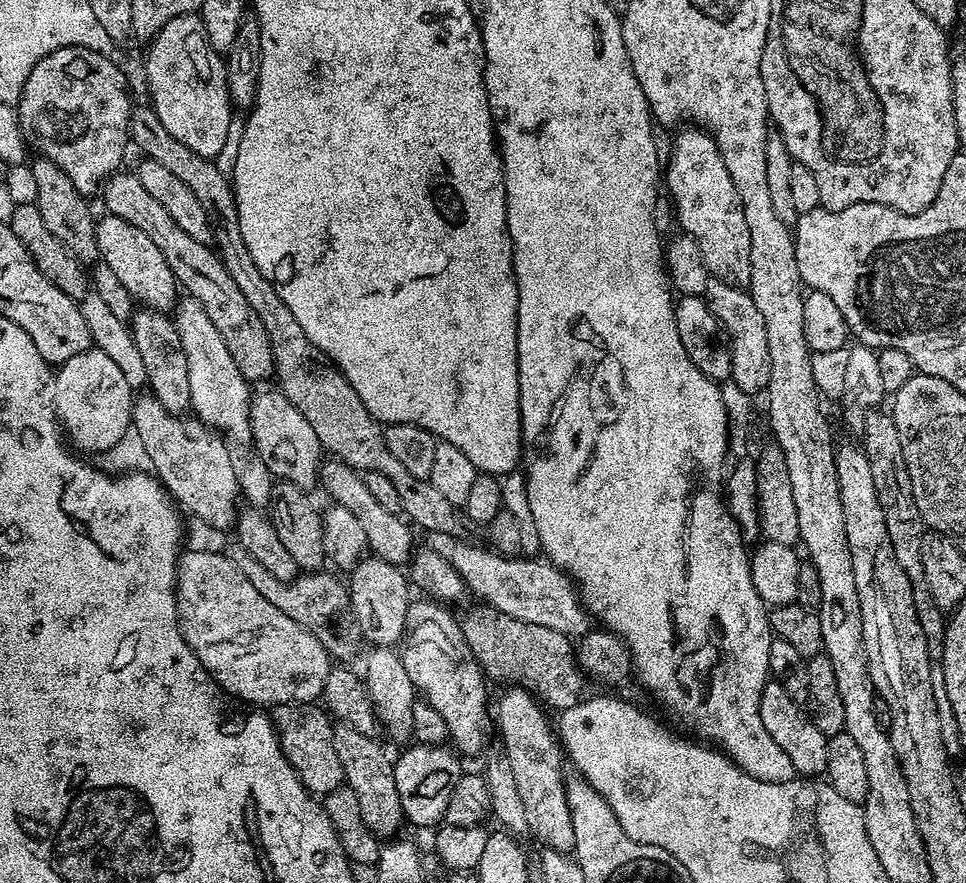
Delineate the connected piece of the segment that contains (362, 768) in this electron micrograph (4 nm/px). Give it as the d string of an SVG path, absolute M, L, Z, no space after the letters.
M343 722L334 727L334 750L338 750L338 762L342 762L344 784L358 797L362 822L370 826L377 838L392 838L399 833L396 831L400 827L405 827L406 821L398 798L398 786L394 786L393 757L388 757L387 750L378 741L376 736L362 734L362 730L354 730L354 726Z

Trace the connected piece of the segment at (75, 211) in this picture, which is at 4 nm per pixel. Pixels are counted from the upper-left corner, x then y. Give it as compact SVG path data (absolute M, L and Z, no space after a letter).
M36 158L36 161L31 161L30 167L34 174L34 186L38 186L35 206L42 214L42 222L46 222L50 234L54 234L54 238L58 238L58 242L62 242L62 246L66 246L66 250L70 250L70 254L74 254L81 264L91 265L100 251L96 237L97 217L92 216L89 201L74 188L70 178L53 161Z

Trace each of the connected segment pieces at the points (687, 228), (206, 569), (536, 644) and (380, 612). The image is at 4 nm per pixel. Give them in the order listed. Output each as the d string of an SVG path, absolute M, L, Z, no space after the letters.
M684 126L677 132L680 133L676 136L676 145L666 156L666 184L668 180L668 192L676 203L676 216L684 227L681 229L698 242L698 250L702 250L702 258L715 279L747 285L750 278L750 230L746 230L746 214L742 214L742 198L738 198L738 190L734 190L734 178L730 170L726 170L726 162L722 162L722 154L709 132L695 126Z
M185 551L181 555L180 563L176 565L176 612L180 616L182 634L190 646L190 650L194 650L198 662L202 662L205 670L214 677L216 685L237 701L248 706L275 706L278 704L311 704L323 697L326 678L330 671L328 652L304 626L298 625L298 622L287 617L278 607L271 605L266 598L263 598L262 594L258 594L258 590L254 590L251 582L243 576L242 570L238 570L238 566L234 566L234 562L230 562L224 552Z
M487 606L476 607L480 608L470 609L459 623L489 681L505 680L505 685L527 688L549 709L572 708L585 699L586 677L576 663L573 637L546 626L534 626L534 622L518 622L518 618Z
M370 554L351 569L349 576L349 600L352 603L355 620L359 624L361 637L367 643L369 641L369 645L373 647L397 645L405 635L407 610L412 603L410 582L407 575L397 565L390 564L384 559L378 559Z

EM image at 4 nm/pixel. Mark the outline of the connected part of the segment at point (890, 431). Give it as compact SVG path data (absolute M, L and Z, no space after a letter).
M873 410L865 415L862 421L862 429L864 428L862 447L868 455L870 474L874 477L874 490L878 490L878 502L884 507L886 531L890 534L890 546L894 546L894 558L898 558L898 566L902 566L902 570L906 570L906 578L910 578L914 610L918 614L922 634L926 638L928 656L933 662L938 662L942 658L946 616L945 613L940 612L930 596L926 572L923 569L922 540L926 533L926 525L918 510L918 502L914 502L910 474L902 458L902 442L898 442L898 426L894 426L891 415L887 411L880 411Z

